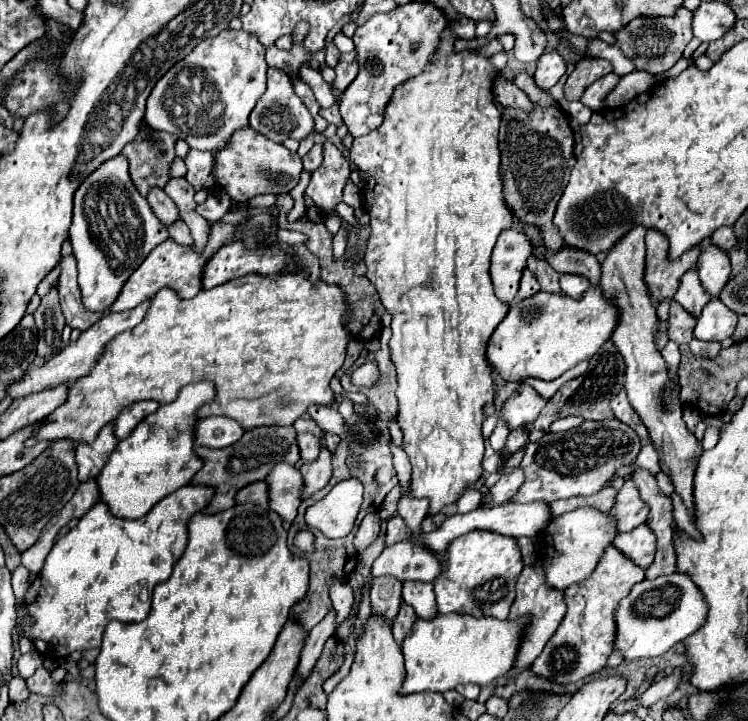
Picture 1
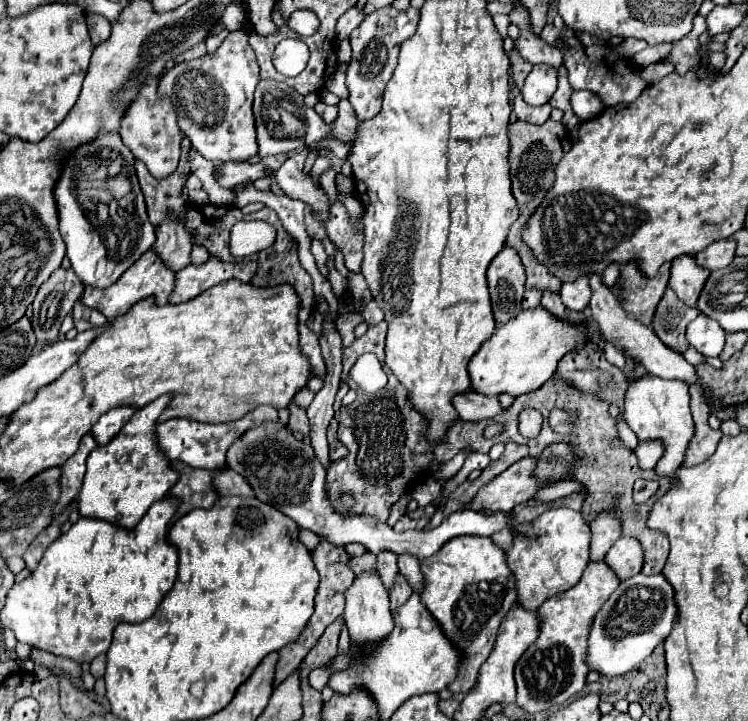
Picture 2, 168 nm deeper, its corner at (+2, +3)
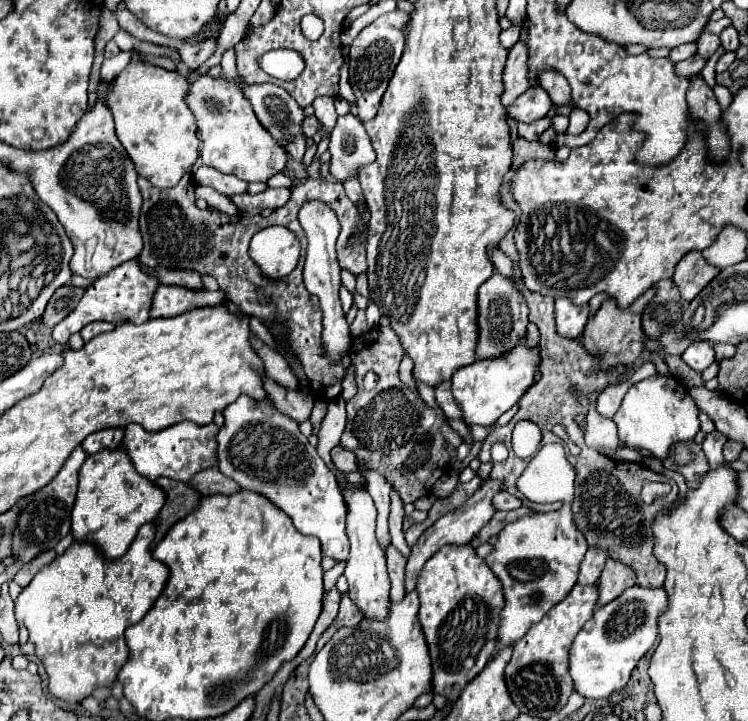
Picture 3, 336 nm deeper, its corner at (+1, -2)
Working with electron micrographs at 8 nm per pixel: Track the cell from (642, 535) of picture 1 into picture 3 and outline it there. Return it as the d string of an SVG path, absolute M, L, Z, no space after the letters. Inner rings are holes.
M608 560L604 570L602 570L602 576L598 578L598 584L596 584L596 588L598 588L598 606L604 606L604 604L616 600L634 582L636 582L634 570L628 570L628 566L624 566L622 562Z

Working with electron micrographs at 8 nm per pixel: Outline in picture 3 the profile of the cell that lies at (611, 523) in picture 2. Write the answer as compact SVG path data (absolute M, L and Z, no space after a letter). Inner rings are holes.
M588 548L582 564L580 564L580 574L578 574L578 584L596 584L600 578L600 572L604 568L606 554L604 550L592 550Z

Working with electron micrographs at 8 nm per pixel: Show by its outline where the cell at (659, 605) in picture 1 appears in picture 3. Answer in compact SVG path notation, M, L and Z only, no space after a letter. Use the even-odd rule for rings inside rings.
M632 586L616 598L616 602L596 608L568 650L568 672L574 680L574 690L582 698L608 698L612 692L622 690L628 684L630 672L652 648L658 636L656 620L666 604L668 602L662 588L644 590L640 586Z

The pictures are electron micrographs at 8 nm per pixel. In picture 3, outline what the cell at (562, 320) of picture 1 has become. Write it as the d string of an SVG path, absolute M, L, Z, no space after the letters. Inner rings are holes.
M522 340L522 342L518 342L516 350L512 350L512 354L506 354L504 358L484 360L484 362L476 360L476 362L460 368L452 376L452 396L462 410L462 422L466 426L494 424L532 386L534 370L538 364L540 364L538 348L532 348L532 350L524 348L524 340Z

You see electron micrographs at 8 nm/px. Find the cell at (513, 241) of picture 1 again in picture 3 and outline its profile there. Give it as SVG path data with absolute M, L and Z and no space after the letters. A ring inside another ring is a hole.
M494 272L492 278L488 278L478 288L478 344L476 344L476 358L488 360L488 358L500 358L516 344L526 338L526 326L528 326L528 306L524 296L512 286L512 282L498 272Z

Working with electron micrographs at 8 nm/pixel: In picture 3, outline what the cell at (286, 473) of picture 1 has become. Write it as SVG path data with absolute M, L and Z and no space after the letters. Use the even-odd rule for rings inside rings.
M240 396L224 408L224 426L218 436L218 468L242 488L266 496L284 510L298 532L316 536L322 552L338 562L348 558L348 536L344 526L344 498L336 486L336 476L328 470L316 448L298 430L298 422L274 408L270 398L254 400Z

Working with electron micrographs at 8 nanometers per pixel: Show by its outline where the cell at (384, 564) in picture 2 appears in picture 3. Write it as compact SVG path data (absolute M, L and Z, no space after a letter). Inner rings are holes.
M362 468L362 476L368 480L368 486L366 490L372 494L374 498L374 504L378 508L378 526L376 526L376 536L380 540L380 546L384 548L388 542L390 542L390 536L388 536L388 510L390 510L390 490L392 486L386 482L386 478L376 472L376 470L370 470L370 468Z

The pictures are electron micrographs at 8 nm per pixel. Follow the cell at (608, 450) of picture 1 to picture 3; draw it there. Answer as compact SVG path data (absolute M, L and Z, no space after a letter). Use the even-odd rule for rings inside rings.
M486 480L460 508L456 508L456 510L448 512L446 516L442 516L434 526L430 526L430 528L418 538L418 542L410 548L410 556L408 556L406 570L404 570L404 574L406 574L406 578L404 578L406 594L408 594L410 590L414 590L418 572L420 572L420 568L424 566L424 562L426 562L428 558L432 558L442 546L446 546L446 544L468 544L470 538L476 536L476 532L492 518L492 512L496 512L494 506L492 506L492 496L494 496L496 492L500 492L500 490L502 490L502 484L500 484L498 480Z

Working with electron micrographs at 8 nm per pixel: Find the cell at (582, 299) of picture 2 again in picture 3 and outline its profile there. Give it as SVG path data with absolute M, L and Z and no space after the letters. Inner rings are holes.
M568 298L556 300L556 332L562 338L578 340L584 332L586 320L588 320L588 306L574 306L568 302Z

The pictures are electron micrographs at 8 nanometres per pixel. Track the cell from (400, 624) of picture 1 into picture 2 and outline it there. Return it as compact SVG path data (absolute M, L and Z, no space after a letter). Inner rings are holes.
M397 575L397 581L395 581L395 585L393 585L391 593L389 593L389 597L391 597L391 611L397 611L403 603L407 603L407 599L411 597L411 593L413 591L407 585L407 581L403 581L403 577Z

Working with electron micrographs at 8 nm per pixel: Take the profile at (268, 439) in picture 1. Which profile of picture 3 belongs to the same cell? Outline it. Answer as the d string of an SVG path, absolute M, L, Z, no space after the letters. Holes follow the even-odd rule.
M158 478L154 482L158 488L164 490L166 494L166 504L162 506L158 518L154 520L156 526L156 536L154 542L150 544L152 548L164 538L164 534L180 520L184 518L190 510L194 510L194 506L200 500L200 494L192 488L186 486L186 482L172 482L170 478Z

